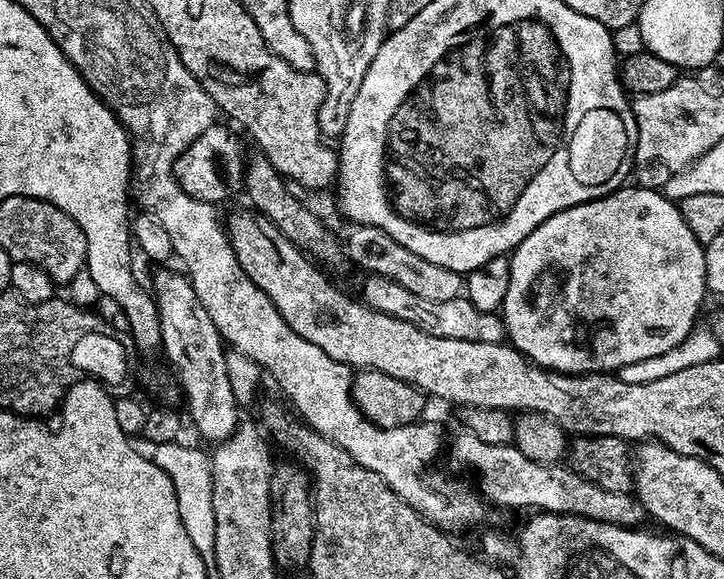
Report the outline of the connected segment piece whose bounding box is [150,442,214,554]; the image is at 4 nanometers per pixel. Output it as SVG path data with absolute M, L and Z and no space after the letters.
M185 442L157 444L151 449L150 458L174 482L174 494L178 494L178 514L186 534L201 554L207 553L214 538L214 486L212 485L212 458L200 448L191 448Z

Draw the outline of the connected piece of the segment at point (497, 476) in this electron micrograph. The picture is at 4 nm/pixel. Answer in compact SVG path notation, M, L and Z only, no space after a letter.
M457 427L457 432L452 436L452 460L456 464L461 464L464 468L476 472L476 480L480 483L478 492L489 505L497 504L500 508L532 508L536 512L556 512L559 516L585 516L598 522L610 522L620 524L624 528L635 528L643 525L646 520L646 513L640 501L635 495L627 492L615 492L614 490L602 490L594 482L578 475L571 466L559 464L539 464L530 462L530 458L522 455L522 450L518 450L512 444L502 446L486 446L486 442L481 442L475 434L470 434L470 430L464 427Z

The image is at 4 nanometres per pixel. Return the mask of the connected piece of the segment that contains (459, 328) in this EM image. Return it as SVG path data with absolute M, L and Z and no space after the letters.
M385 276L367 277L364 284L363 303L378 310L382 314L390 314L394 318L402 318L402 322L410 322L410 326L418 326L418 330L426 330L426 334L434 334L434 338L458 338L462 342L494 342L505 343L503 319L495 312L478 310L467 295L461 294L450 298L450 302L430 302L430 298L418 298L418 294L410 294L406 286L398 286Z

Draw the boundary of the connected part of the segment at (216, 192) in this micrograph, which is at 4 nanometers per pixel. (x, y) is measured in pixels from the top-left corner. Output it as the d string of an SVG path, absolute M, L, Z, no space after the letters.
M223 123L211 124L203 134L198 134L174 164L172 173L176 181L190 198L198 198L207 204L223 205L227 196L241 195L244 187L244 169L246 167L246 151L240 140L232 132L227 132Z

